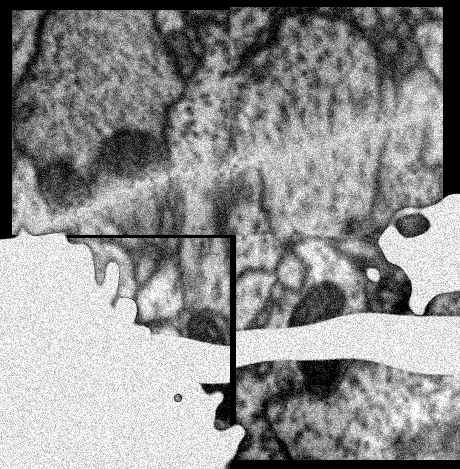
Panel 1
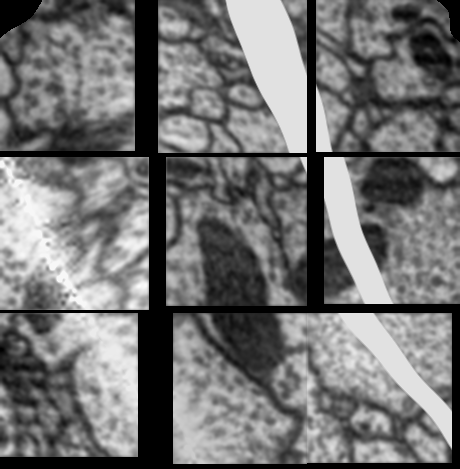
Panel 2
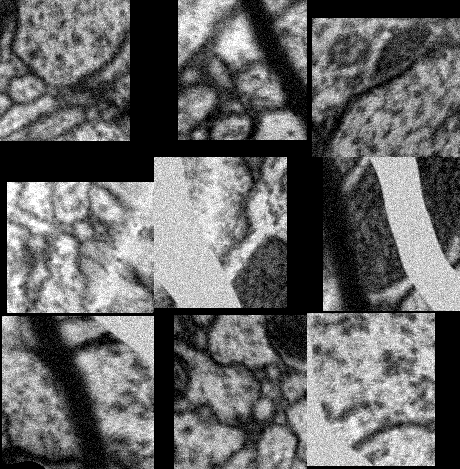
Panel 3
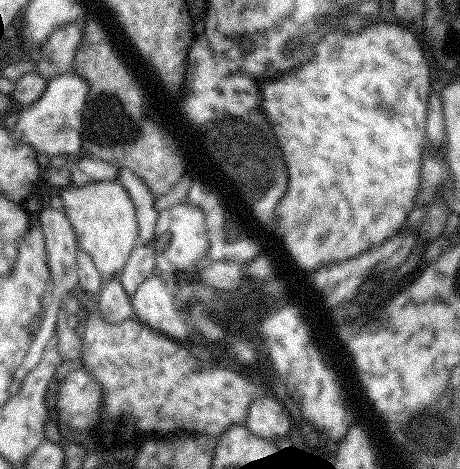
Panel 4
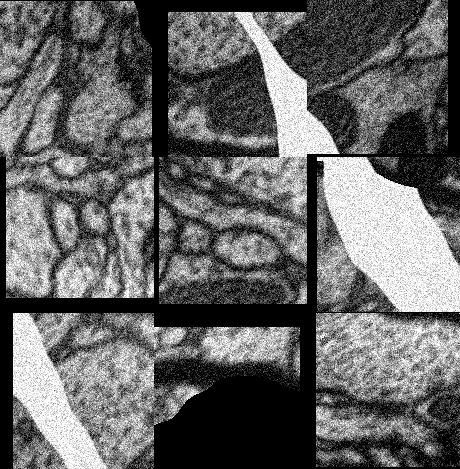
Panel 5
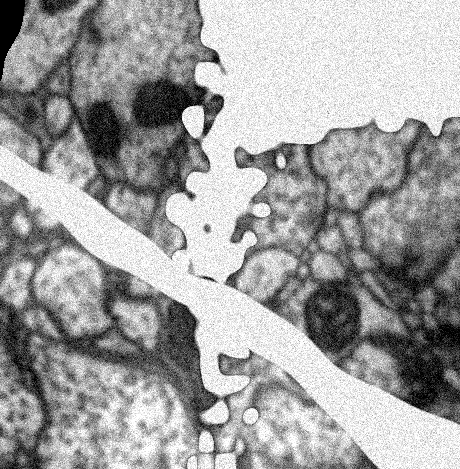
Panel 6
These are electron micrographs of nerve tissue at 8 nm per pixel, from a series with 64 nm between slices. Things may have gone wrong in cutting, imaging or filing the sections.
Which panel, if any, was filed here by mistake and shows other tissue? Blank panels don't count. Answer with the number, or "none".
none

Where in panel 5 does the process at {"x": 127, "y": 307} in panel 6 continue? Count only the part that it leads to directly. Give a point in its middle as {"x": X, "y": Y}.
{"x": 40, "y": 135}

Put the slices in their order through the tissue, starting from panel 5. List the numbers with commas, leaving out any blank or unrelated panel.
5, 3, 4, 2, 1, 6

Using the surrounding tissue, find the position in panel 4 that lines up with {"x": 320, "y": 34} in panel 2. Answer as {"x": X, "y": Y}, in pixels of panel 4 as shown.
{"x": 46, "y": 269}

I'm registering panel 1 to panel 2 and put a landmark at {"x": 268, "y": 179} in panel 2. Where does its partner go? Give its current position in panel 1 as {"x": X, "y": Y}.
{"x": 148, "y": 263}

